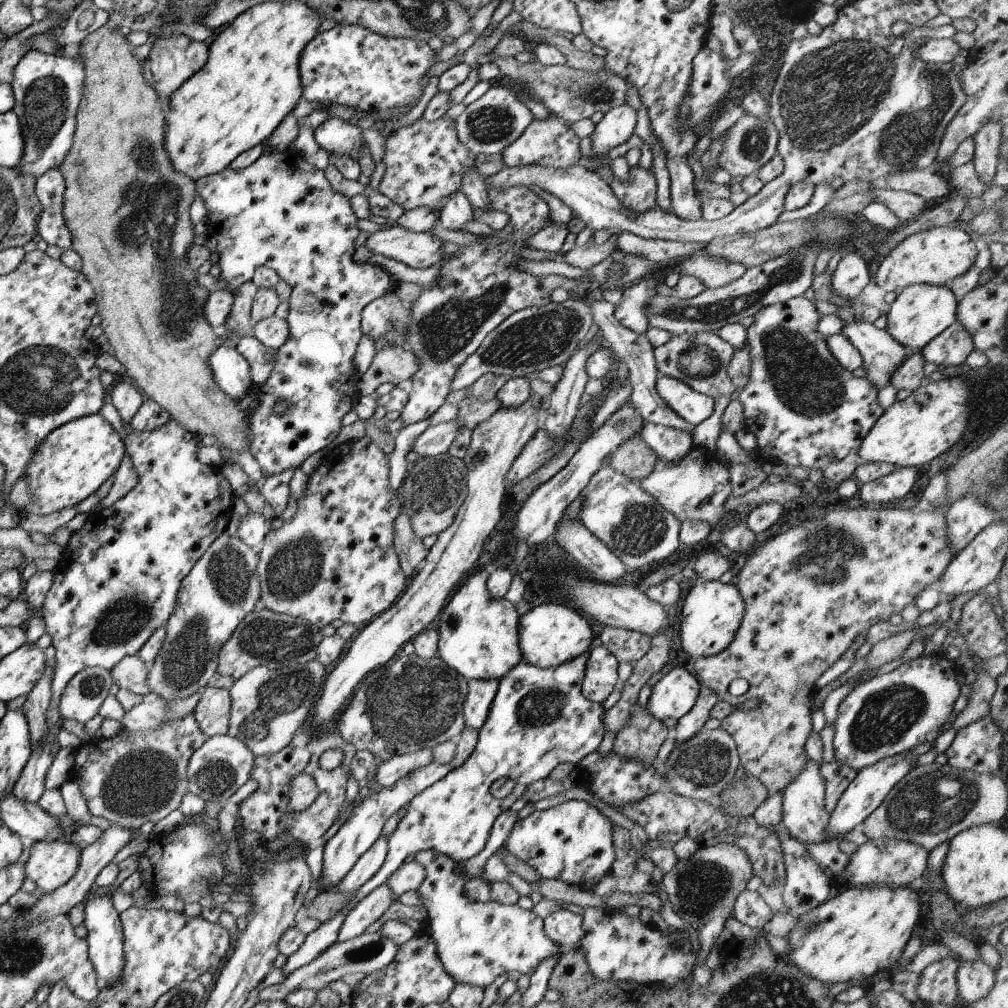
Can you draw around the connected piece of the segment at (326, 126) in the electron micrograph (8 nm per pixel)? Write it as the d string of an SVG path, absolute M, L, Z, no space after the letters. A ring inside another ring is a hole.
M331 117L313 128L312 136L314 142L329 156L347 156L356 160L365 145L361 131L356 125L351 126L349 121Z

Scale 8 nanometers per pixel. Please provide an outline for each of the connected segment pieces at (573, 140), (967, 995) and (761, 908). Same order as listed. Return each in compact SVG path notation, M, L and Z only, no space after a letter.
M551 114L543 121L533 118L522 134L500 153L504 167L538 165L551 169L565 169L575 165L580 156L579 138L569 129L569 125L566 121Z
M980 959L976 962L962 962L956 971L958 996L967 1005L984 998L993 987L993 982L994 970Z
M746 889L737 896L732 911L732 916L741 924L758 929L764 929L774 916L756 891Z

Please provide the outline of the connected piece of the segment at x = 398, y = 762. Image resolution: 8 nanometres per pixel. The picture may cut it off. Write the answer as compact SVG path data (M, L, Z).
M423 748L413 753L396 755L388 760L381 761L375 767L374 788L392 786L398 779L405 777L409 772L430 764L432 759L432 749Z

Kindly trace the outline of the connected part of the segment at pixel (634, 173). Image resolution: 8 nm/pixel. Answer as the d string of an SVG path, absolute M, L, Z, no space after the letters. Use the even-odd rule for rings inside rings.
M639 166L631 167L629 173L632 177L630 182L613 178L608 184L620 206L637 215L655 208L656 183L652 173Z

